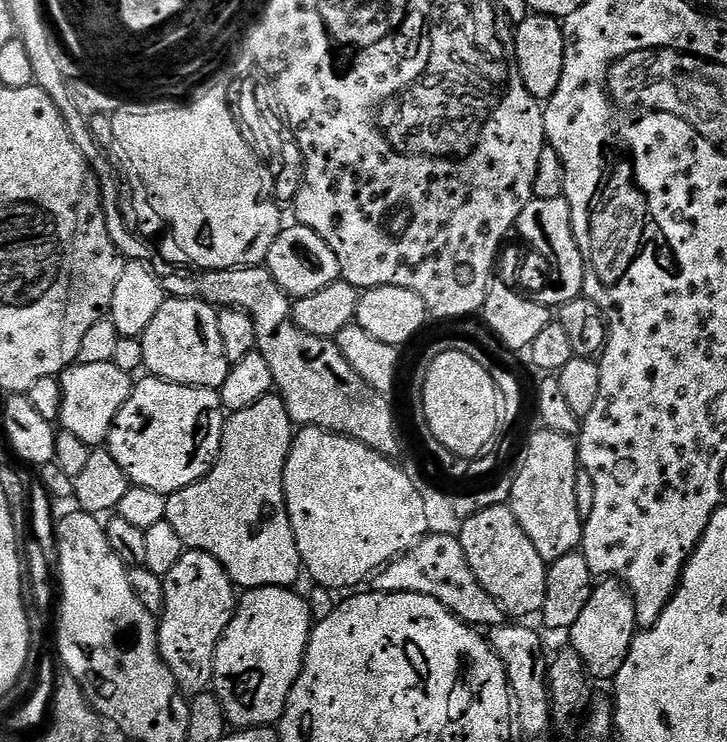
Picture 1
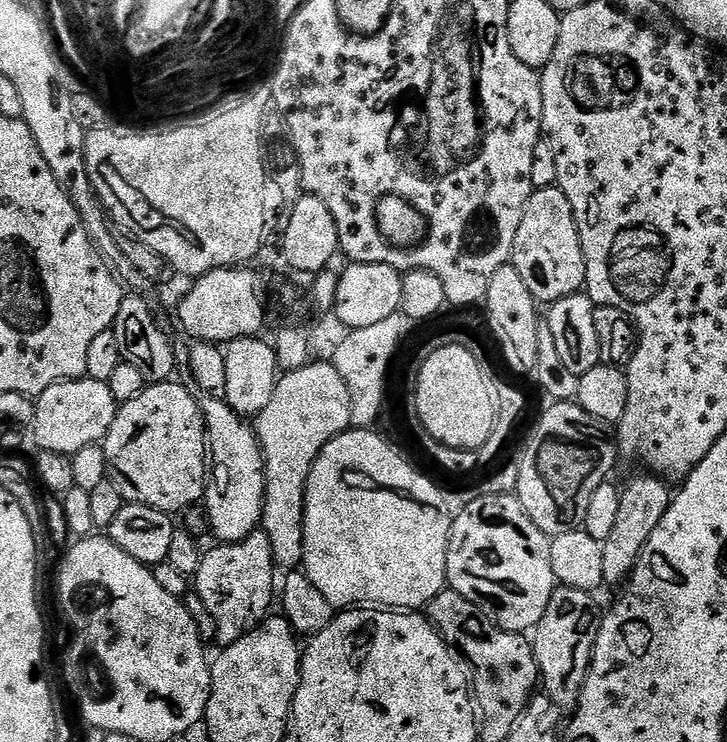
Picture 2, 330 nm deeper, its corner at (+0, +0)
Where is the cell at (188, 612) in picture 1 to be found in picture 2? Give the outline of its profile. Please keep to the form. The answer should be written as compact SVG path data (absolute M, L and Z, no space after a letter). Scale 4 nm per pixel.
M263 530L250 533L244 540L239 540L233 544L217 543L216 548L212 548L203 553L200 558L200 565L194 577L194 592L201 596L205 603L206 610L209 611L210 618L214 620L216 627L215 643L220 646L227 646L242 638L246 632L256 627L261 620L269 615L270 609L274 604L274 580L272 584L272 547L270 538Z

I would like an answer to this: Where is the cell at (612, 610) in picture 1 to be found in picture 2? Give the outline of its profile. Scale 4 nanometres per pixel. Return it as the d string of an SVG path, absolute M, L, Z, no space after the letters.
M655 474L643 475L634 477L628 485L620 488L615 525L608 537L602 541L602 570L609 585L619 585L631 573L646 542L650 542L650 534L654 534L654 526L662 522L662 514L666 514L666 510L672 505L673 489L668 489L664 485L667 483Z

